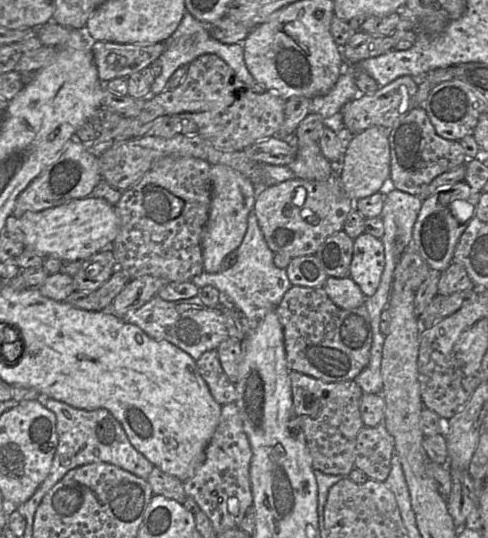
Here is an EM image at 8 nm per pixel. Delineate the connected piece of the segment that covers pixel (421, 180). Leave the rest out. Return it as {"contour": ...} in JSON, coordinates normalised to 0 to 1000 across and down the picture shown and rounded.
{"contour":[[[852,197],[836,210],[822,216],[795,243],[803,346],[820,355],[857,364],[865,372],[871,349],[900,325],[955,307],[957,292],[941,262],[918,260],[902,255],[891,243],[873,204]]]}

